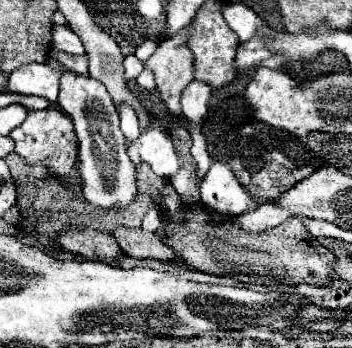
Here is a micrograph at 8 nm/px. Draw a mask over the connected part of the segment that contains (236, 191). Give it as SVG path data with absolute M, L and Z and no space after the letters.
M218 161L212 163L212 167L208 169L208 175L202 179L202 203L224 215L242 215L254 207L250 195L242 189L232 169L226 163L218 163Z

